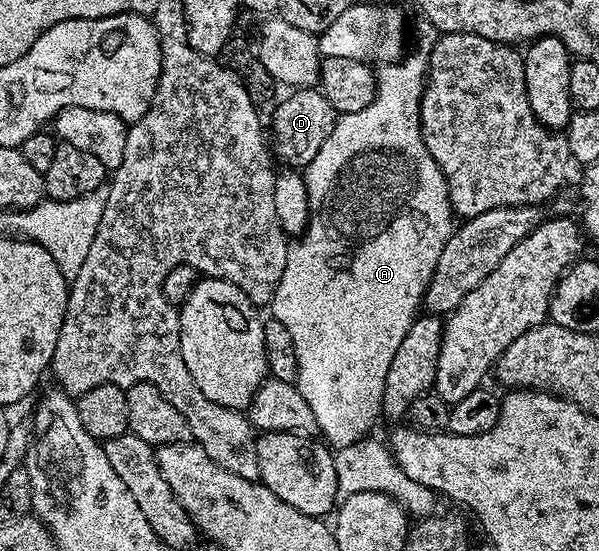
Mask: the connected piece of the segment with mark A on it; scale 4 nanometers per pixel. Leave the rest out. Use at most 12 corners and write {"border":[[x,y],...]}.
{"border":[[422,52],[302,172],[271,319],[336,450],[454,231]]}

